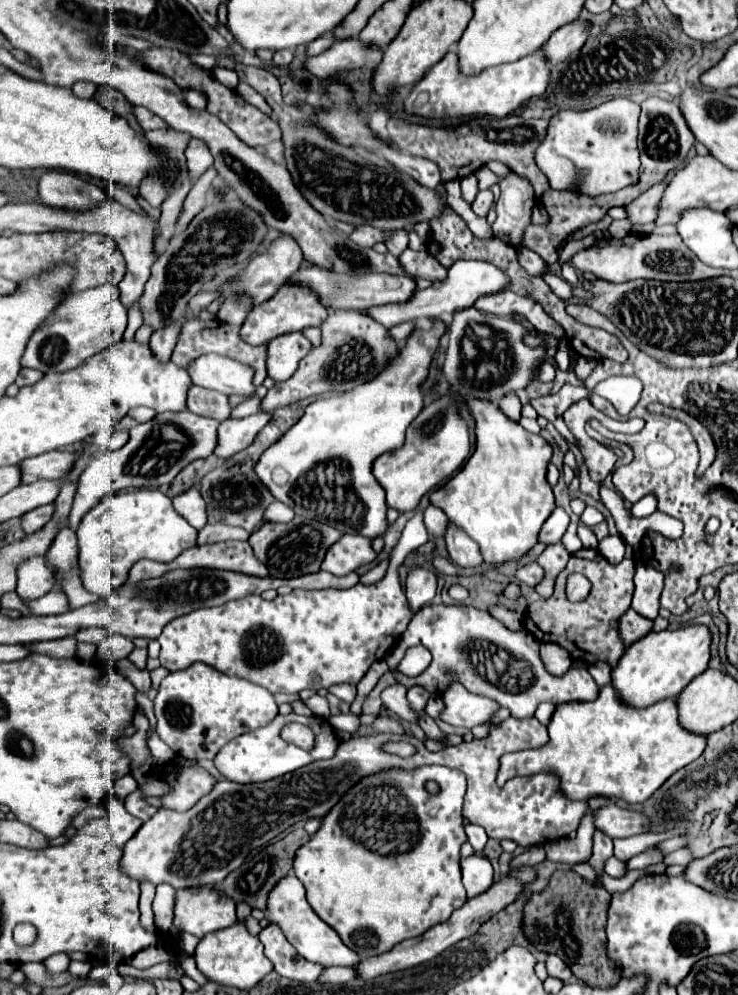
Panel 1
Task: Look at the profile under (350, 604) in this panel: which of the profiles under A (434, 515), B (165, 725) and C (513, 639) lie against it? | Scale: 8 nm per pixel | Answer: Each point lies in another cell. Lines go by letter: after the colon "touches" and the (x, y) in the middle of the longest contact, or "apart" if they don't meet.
A: touches (424, 526)
B: touches (224, 673)
C: touches (400, 636)

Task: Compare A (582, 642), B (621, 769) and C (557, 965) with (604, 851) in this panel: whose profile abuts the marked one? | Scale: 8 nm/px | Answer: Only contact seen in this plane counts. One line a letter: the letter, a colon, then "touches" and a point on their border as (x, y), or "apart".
A: apart
B: apart
C: apart

